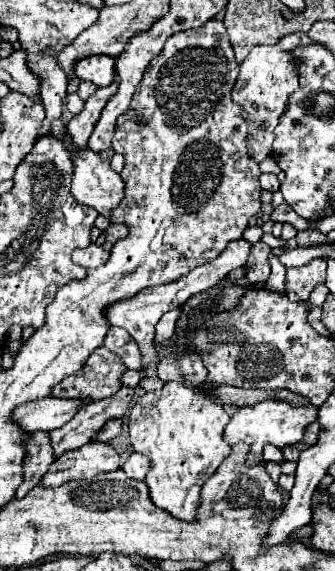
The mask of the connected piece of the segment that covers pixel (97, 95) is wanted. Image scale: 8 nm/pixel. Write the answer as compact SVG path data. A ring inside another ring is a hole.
M118 80L114 84L110 84L108 88L98 88L94 92L94 96L90 96L84 104L84 110L80 114L76 114L68 126L66 126L66 136L70 138L72 146L78 150L86 150L88 148L88 138L92 134L94 124L98 122L98 116L104 108L104 104L108 102L108 98L116 92L118 88Z

